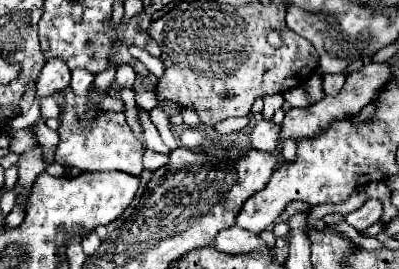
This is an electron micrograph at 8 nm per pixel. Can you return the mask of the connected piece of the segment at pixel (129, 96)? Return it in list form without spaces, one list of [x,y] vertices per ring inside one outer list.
[[[120,88],[120,98],[125,104],[125,116],[127,116],[127,123],[131,128],[133,128],[133,132],[135,132],[135,136],[143,142],[143,136],[141,136],[141,126],[137,126],[137,122],[135,122],[135,93],[131,88]]]

